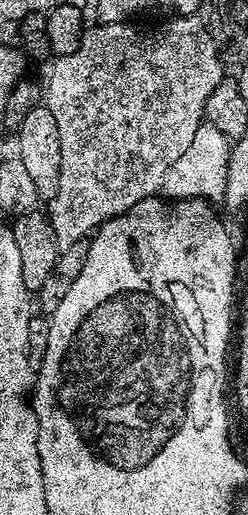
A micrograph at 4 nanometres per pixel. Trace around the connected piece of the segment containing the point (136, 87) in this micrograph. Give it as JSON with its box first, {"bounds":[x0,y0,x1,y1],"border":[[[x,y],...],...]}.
{"bounds":[41,16,225,240],"border":[[[172,16],[169,19],[169,22],[158,23],[153,30],[147,30],[144,26],[131,26],[133,23],[128,20],[95,24],[96,26],[90,27],[89,30],[87,27],[81,33],[80,41],[72,51],[53,57],[54,60],[46,74],[46,80],[42,82],[41,103],[50,112],[56,125],[58,148],[60,149],[60,171],[58,172],[56,193],[46,202],[46,206],[48,206],[46,217],[53,231],[58,232],[59,237],[60,234],[64,237],[61,239],[80,240],[84,233],[87,235],[104,222],[109,222],[111,218],[117,218],[119,214],[124,214],[130,208],[138,205],[143,198],[153,197],[159,191],[170,164],[174,164],[174,160],[178,160],[178,156],[182,156],[182,152],[190,144],[194,132],[201,126],[204,101],[208,98],[208,94],[214,92],[214,88],[225,81],[225,67],[215,50],[212,49],[212,43],[205,35],[199,17]]]}

